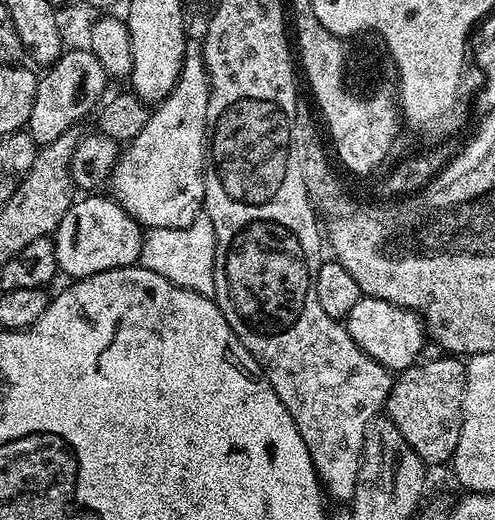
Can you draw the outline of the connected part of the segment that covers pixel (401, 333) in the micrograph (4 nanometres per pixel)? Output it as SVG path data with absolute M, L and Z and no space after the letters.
M361 295L360 301L346 318L346 327L358 347L393 374L399 374L417 363L421 359L424 340L426 344L424 322L417 313L373 296Z

